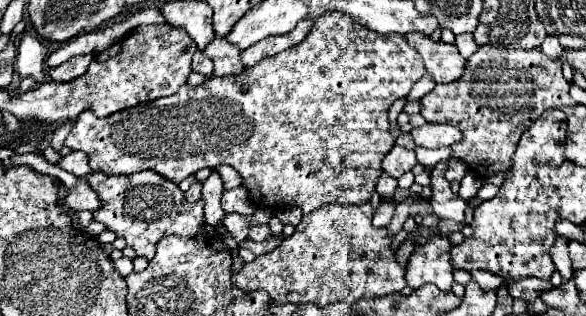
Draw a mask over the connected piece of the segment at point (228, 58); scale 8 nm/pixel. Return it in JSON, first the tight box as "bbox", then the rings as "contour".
{"bbox":[204,37,244,75],"contour":[[[214,37],[204,53],[214,61],[214,75],[238,75],[244,69],[240,63],[240,49],[232,47],[232,43],[222,37]]]}

